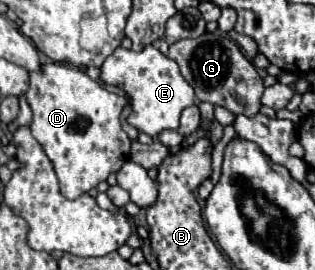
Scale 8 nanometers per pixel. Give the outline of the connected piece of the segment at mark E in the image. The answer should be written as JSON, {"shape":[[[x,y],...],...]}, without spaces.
{"shape":[[[145,45],[143,51],[123,49],[117,47],[101,65],[99,79],[107,85],[121,87],[131,99],[133,99],[133,111],[127,117],[127,123],[139,129],[141,133],[147,133],[151,137],[157,137],[163,129],[177,129],[179,127],[179,113],[195,103],[195,95],[191,85],[181,77],[179,67],[175,61],[165,57],[159,49],[153,45]]]}

